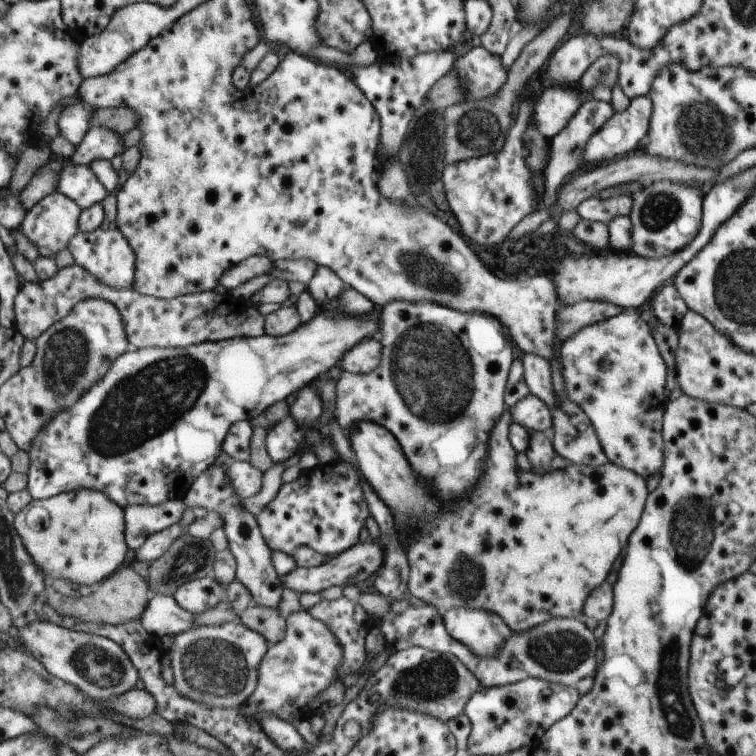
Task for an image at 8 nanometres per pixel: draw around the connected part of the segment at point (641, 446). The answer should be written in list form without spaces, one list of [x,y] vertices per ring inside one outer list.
[[[625,310],[578,330],[561,343],[561,365],[566,397],[587,414],[610,463],[627,468],[638,476],[651,477],[664,468],[663,418],[668,406],[667,376],[670,367],[656,344],[648,324],[635,310]]]

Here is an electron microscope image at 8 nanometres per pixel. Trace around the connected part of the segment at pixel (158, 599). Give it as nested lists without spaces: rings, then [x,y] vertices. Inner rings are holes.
[[[165,594],[154,595],[152,604],[147,608],[147,612],[144,612],[141,619],[142,624],[158,638],[176,636],[190,631],[193,628],[194,620],[196,620],[196,615],[182,608],[182,605],[175,596],[166,596]]]

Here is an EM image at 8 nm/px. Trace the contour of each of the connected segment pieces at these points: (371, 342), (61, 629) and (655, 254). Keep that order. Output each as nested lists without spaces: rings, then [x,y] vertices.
[[[375,337],[362,340],[350,348],[339,362],[342,371],[354,374],[370,374],[380,366],[383,359],[383,345]]]
[[[36,621],[20,629],[24,642],[46,668],[78,686],[84,694],[100,700],[112,700],[138,686],[141,672],[123,645],[100,633],[78,632],[56,622]]]
[[[669,180],[657,181],[646,185],[641,191],[636,190],[630,197],[632,210],[629,219],[632,224],[632,244],[631,252],[648,258],[662,258],[674,252],[680,252],[684,246],[692,244],[702,228],[702,192],[694,186],[672,182]]]

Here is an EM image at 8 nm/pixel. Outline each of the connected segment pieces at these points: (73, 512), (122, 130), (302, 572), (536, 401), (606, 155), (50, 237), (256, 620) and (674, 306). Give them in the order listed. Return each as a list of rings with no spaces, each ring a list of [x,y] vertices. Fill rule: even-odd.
[[[84,488],[74,492],[64,492],[51,499],[32,501],[32,504],[17,514],[16,528],[26,542],[28,552],[34,556],[36,564],[40,566],[40,572],[44,574],[48,586],[52,586],[56,580],[72,580],[76,584],[90,586],[99,585],[122,568],[122,564],[128,560],[132,550],[127,538],[127,508],[122,508],[116,500],[106,496],[100,490]],[[31,508],[46,508],[49,510],[50,524],[46,529],[36,530],[28,524]]]
[[[122,106],[122,108],[98,109],[94,114],[92,127],[104,126],[118,134],[126,134],[136,130],[140,124],[142,124],[142,114],[130,106]]]
[[[380,539],[371,542],[362,542],[362,544],[356,544],[356,546],[348,548],[348,550],[342,552],[342,554],[324,561],[322,566],[317,566],[316,568],[299,566],[284,579],[285,587],[294,590],[294,592],[301,596],[308,592],[320,593],[326,590],[326,588],[330,588],[330,586],[345,587],[362,584],[362,582],[368,580],[368,577],[372,576],[374,572],[379,571],[383,563],[384,547],[380,544]]]
[[[530,393],[510,408],[513,422],[517,422],[521,432],[528,430],[546,431],[551,433],[554,413],[539,396]]]
[[[648,96],[631,99],[624,112],[616,112],[604,126],[586,142],[584,160],[590,164],[614,160],[634,150],[650,128],[653,104]]]
[[[60,192],[51,194],[48,198],[39,202],[28,214],[28,218],[20,226],[20,230],[40,246],[40,252],[44,256],[57,258],[64,250],[69,248],[72,239],[81,233],[82,206]]]
[[[256,604],[250,608],[250,612],[242,614],[239,620],[250,628],[263,634],[271,644],[280,644],[286,640],[288,634],[288,621],[276,608],[262,608]]]
[[[668,282],[654,298],[651,304],[654,315],[658,318],[657,322],[670,326],[678,330],[683,323],[684,316],[687,315],[688,305],[682,296],[679,289],[671,282]]]

